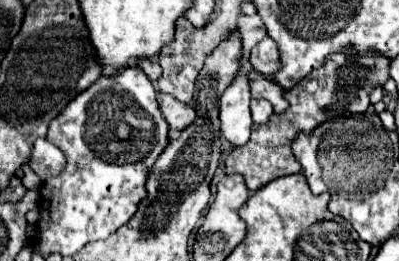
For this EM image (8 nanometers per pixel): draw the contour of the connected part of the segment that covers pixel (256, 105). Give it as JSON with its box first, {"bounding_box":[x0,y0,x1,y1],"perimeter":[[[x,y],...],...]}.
{"bounding_box":[251,99,273,124],"perimeter":[[[251,99],[251,115],[254,123],[263,124],[273,113],[273,105],[267,99]]]}

